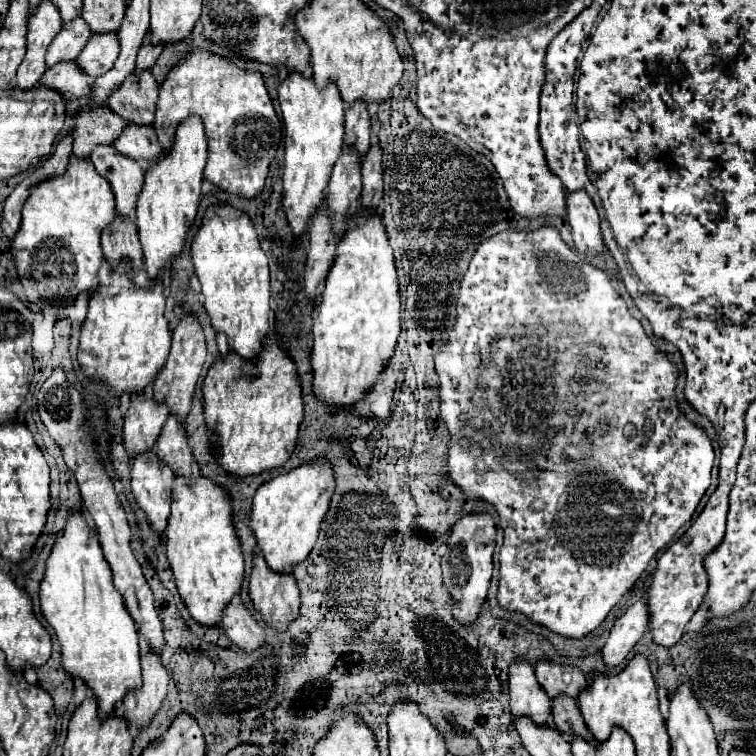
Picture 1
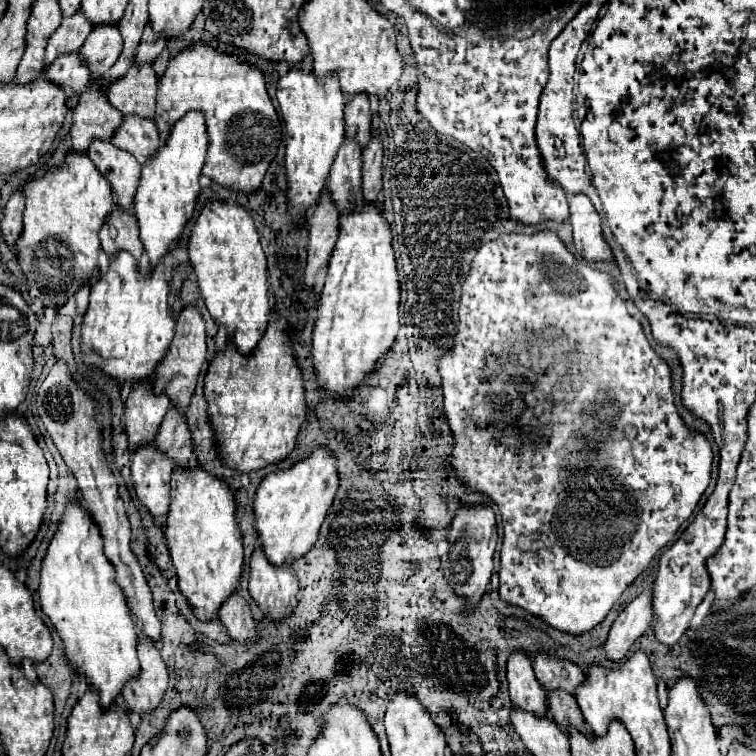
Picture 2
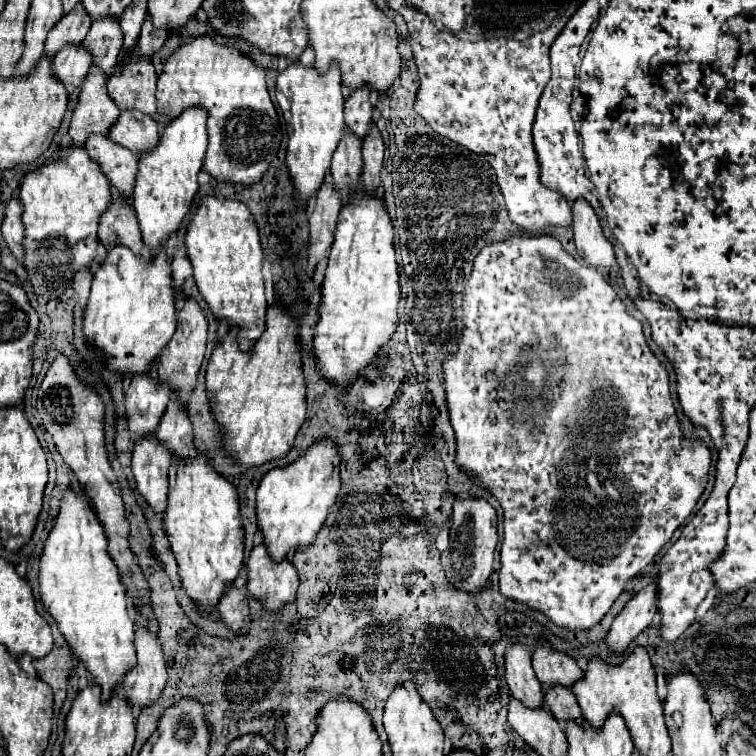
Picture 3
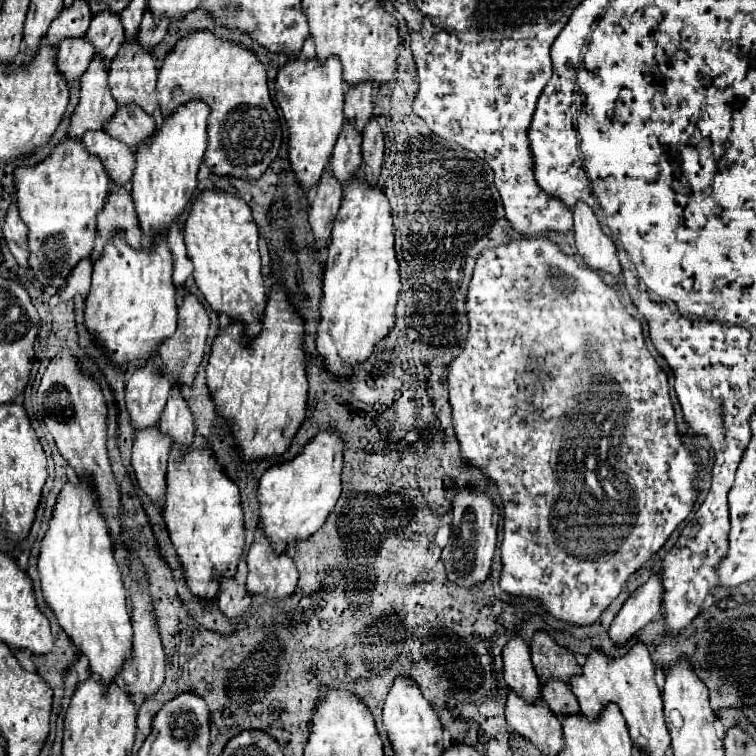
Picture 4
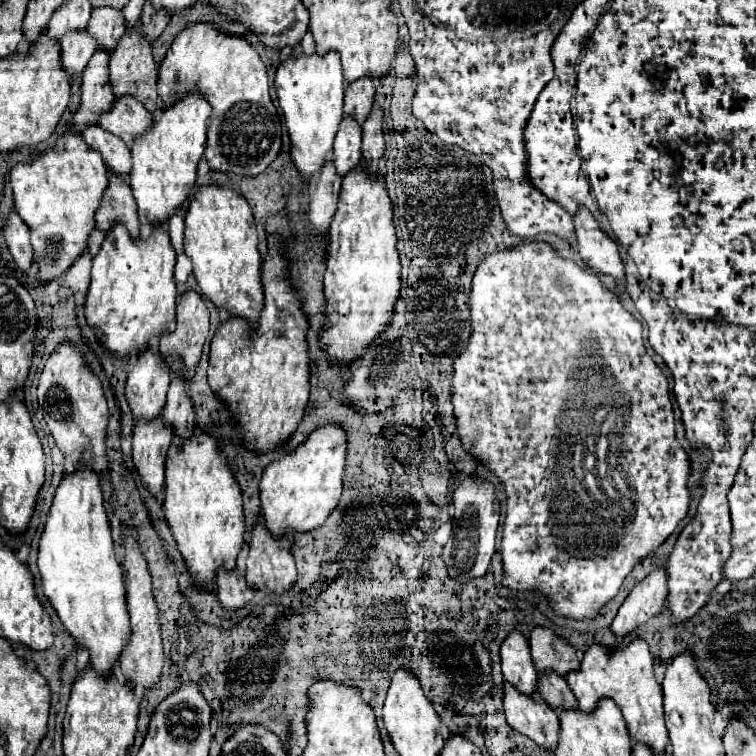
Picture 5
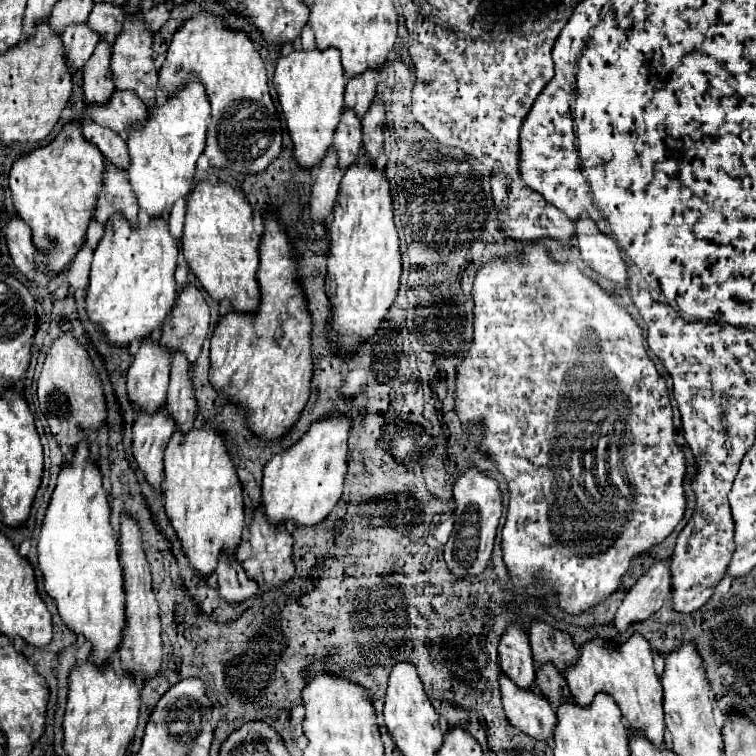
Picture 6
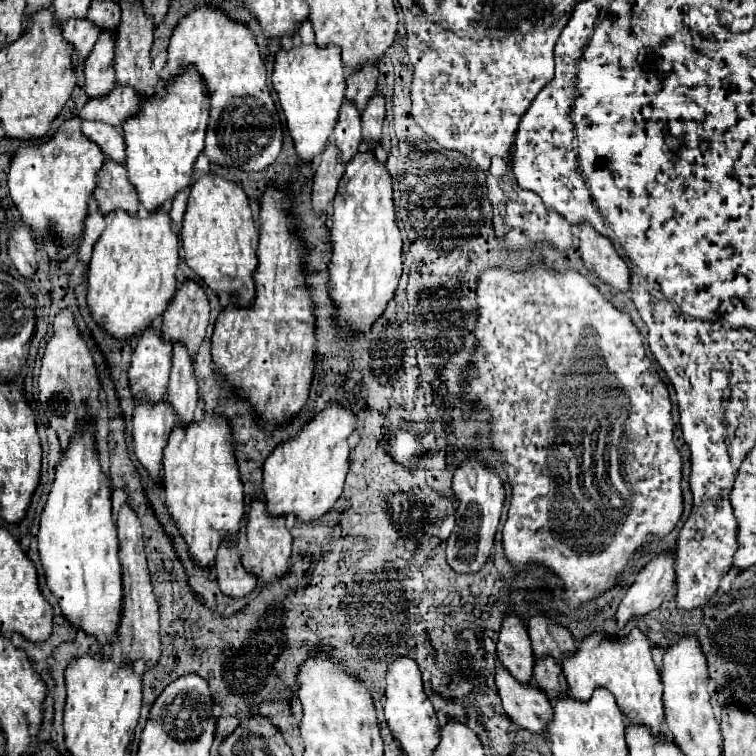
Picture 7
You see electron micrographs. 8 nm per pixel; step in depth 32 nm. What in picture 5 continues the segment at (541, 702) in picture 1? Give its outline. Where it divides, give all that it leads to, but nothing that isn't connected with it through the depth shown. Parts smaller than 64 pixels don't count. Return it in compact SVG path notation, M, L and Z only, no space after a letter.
M512 630L500 646L500 658L502 658L504 680L514 684L524 694L534 694L538 672L532 664L530 644L524 638L524 634Z

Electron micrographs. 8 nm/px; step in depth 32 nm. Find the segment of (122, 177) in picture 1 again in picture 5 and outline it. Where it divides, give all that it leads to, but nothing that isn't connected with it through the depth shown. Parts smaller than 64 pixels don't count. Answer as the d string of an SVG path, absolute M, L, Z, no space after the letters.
M86 126L82 132L82 138L88 146L98 150L108 166L108 170L114 170L114 174L128 174L132 166L130 150L122 138L116 134L110 134L102 126Z

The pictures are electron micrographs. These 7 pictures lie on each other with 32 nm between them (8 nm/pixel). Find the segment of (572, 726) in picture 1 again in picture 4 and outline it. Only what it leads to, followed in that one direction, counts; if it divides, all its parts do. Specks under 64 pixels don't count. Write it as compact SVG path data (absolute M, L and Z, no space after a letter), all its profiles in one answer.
M556 678L542 680L540 696L554 714L576 714L580 710L578 700L574 698L570 686L562 680L556 680Z

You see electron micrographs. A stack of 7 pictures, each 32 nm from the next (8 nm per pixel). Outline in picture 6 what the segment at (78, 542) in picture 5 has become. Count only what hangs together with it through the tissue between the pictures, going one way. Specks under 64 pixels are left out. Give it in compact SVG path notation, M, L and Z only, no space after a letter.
M78 442L70 452L70 460L62 464L56 480L56 488L50 496L40 538L38 538L38 564L44 574L44 588L56 600L60 618L70 630L82 634L92 642L92 658L98 664L106 664L110 654L120 646L122 628L124 628L124 584L122 584L122 566L118 562L118 540L114 538L114 528L110 524L110 498L104 488L102 472L92 460L90 444Z

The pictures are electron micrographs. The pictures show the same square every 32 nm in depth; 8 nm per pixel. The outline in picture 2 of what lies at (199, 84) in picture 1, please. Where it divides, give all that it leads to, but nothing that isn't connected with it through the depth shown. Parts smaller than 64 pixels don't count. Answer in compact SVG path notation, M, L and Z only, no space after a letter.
M194 42L178 52L158 80L156 126L160 140L188 110L206 114L208 128L208 160L204 174L214 182L232 190L252 192L262 184L262 178L276 156L282 140L278 114L266 92L264 72L242 62L230 52L212 48L206 42Z

